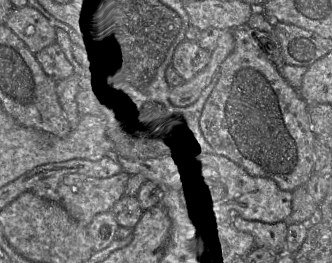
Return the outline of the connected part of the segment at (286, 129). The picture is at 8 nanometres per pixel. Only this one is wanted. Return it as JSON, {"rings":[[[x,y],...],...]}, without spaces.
{"rings":[[[247,26],[232,30],[235,47],[232,53],[221,63],[218,69],[218,80],[210,96],[206,100],[197,118],[198,130],[205,142],[212,149],[212,154],[221,156],[230,162],[243,168],[248,174],[258,177],[270,178],[284,191],[292,192],[299,186],[305,186],[314,172],[314,142],[316,136],[311,129],[311,122],[307,112],[307,103],[300,96],[299,91],[294,89],[279,73],[275,65],[267,58],[262,47],[258,43],[253,31]]]}

